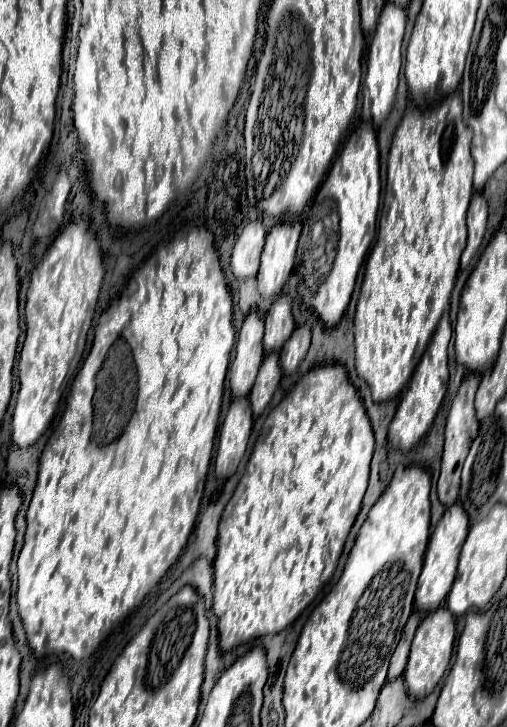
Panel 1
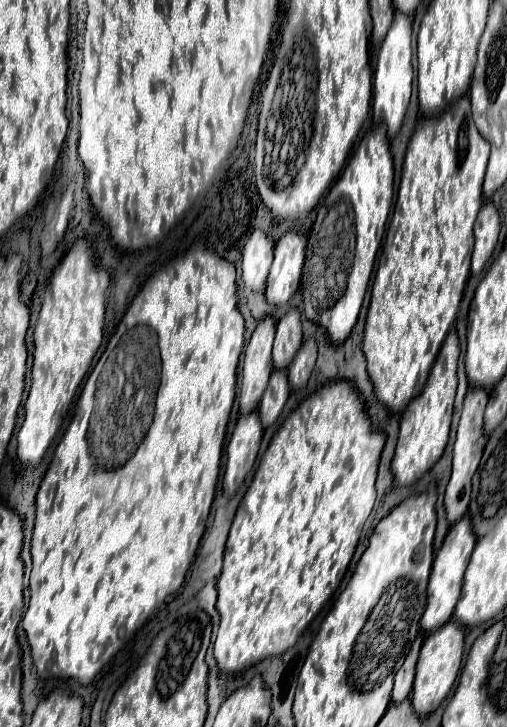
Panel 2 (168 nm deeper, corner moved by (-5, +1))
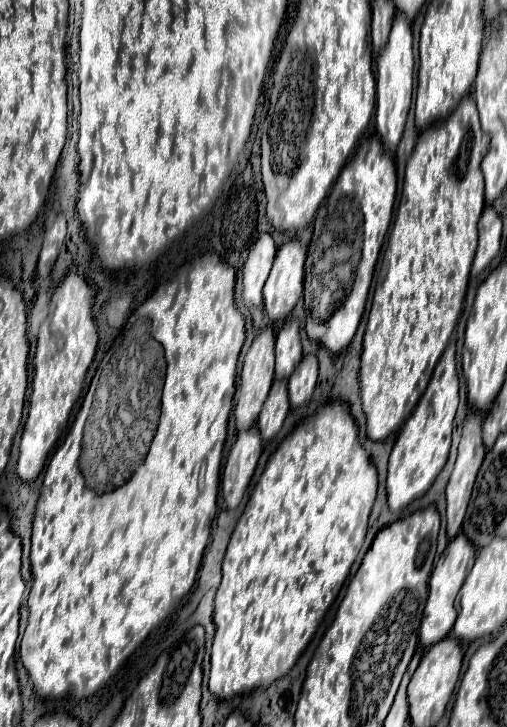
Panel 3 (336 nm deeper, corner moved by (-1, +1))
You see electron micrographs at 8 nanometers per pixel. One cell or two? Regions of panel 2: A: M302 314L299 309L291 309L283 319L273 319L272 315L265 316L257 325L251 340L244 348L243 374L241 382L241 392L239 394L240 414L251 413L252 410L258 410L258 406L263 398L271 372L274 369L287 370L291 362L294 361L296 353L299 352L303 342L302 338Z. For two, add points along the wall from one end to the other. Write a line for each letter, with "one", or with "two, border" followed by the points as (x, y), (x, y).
A: two, border (277, 319), (271, 348), (271, 359), (274, 368)

